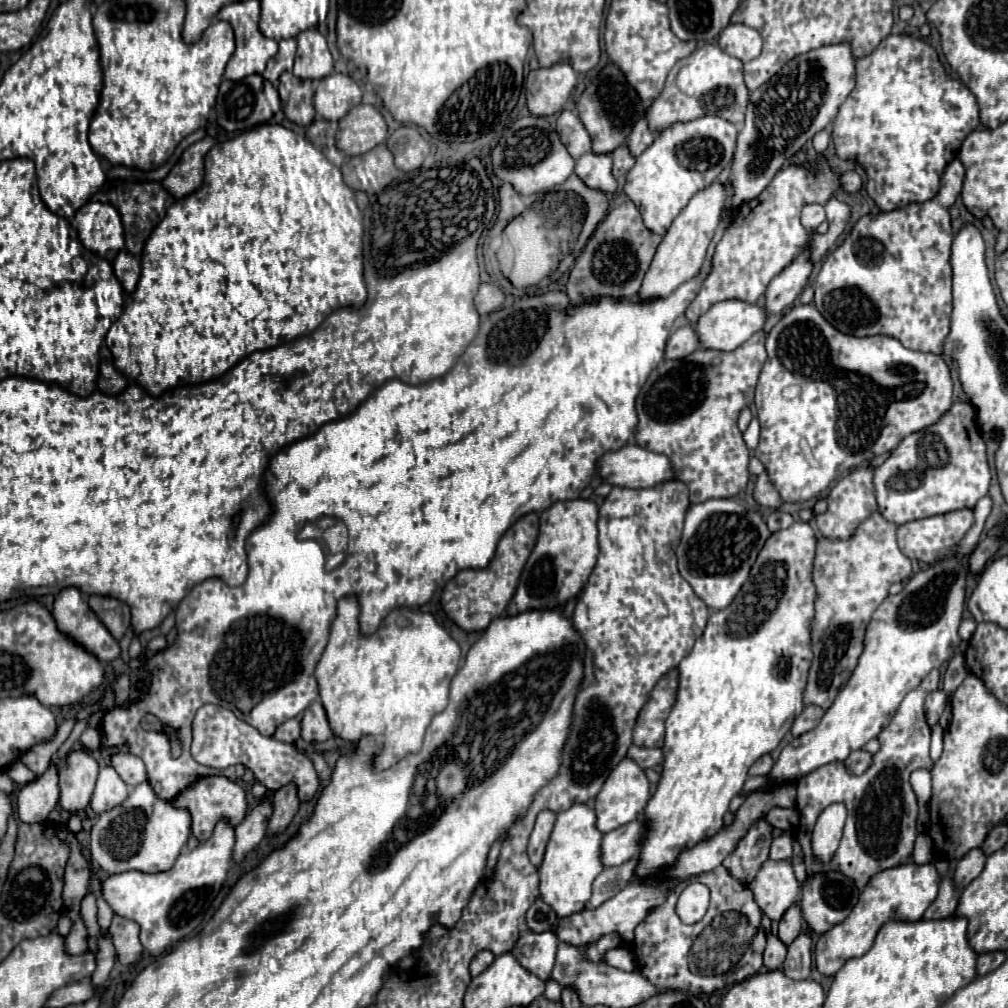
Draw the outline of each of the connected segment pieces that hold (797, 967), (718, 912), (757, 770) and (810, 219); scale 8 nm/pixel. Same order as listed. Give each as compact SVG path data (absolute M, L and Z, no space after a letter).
M799 935L787 949L783 963L783 973L791 979L811 977L811 939L809 935Z
M723 865L697 875L693 881L705 883L711 889L707 915L695 925L685 925L679 919L675 910L679 885L663 904L655 907L647 919L637 925L633 951L637 971L657 989L681 989L693 995L711 995L741 983L761 969L765 931L761 927L761 909L753 901L751 889L731 889L731 881L727 881L727 869L723 869Z
M763 755L759 761L753 763L753 767L749 769L749 775L767 775L773 769L775 761L771 755Z
M807 205L801 213L801 223L807 231L813 231L819 227L819 223L825 221L825 209L821 205Z

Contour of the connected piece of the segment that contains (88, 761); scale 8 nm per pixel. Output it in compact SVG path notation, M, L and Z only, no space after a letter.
M71 751L67 755L65 765L59 769L59 803L67 813L83 813L89 807L97 771L97 761L87 751Z

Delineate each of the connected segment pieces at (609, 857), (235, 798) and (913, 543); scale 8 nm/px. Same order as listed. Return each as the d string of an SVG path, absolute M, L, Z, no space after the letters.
M641 819L605 833L601 841L603 867L617 867L627 863L631 857L635 857L641 847L641 837L643 837Z
M221 775L199 779L191 787L187 787L183 793L179 793L177 799L173 801L173 805L177 809L187 809L191 813L191 819L193 819L191 831L199 843L207 841L213 835L217 821L227 821L231 827L235 827L235 825L239 825L239 821L243 821L243 817L247 813L245 791L237 783L233 783L231 779L221 777Z
M957 509L957 511L949 511L943 515L933 515L933 517L925 517L925 519L917 519L901 525L897 529L897 543L899 543L899 549L909 559L921 561L925 565L935 565L955 549L955 545L965 537L969 527L973 525L975 525L973 509Z

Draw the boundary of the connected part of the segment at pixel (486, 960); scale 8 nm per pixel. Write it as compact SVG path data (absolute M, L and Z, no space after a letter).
M479 951L475 957L473 957L473 961L471 961L471 975L473 977L477 977L479 973L483 973L491 963L493 963L493 959L495 959L495 955L491 953L491 951Z

